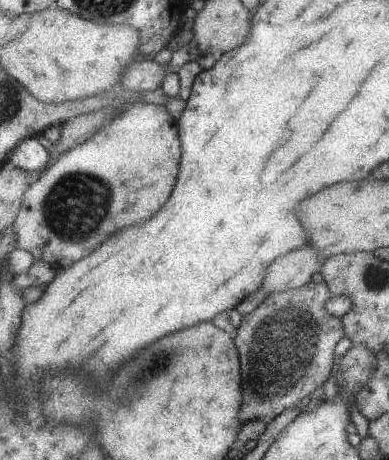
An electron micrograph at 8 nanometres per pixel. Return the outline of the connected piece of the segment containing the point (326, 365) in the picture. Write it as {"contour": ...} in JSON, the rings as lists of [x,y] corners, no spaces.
{"contour":[[[325,280],[309,281],[296,289],[270,293],[256,309],[243,316],[235,338],[243,369],[243,402],[240,414],[243,425],[251,420],[273,420],[285,410],[304,404],[309,394],[331,378],[335,368],[335,348],[345,336],[343,320],[331,316],[325,308],[325,304],[333,295]]]}

